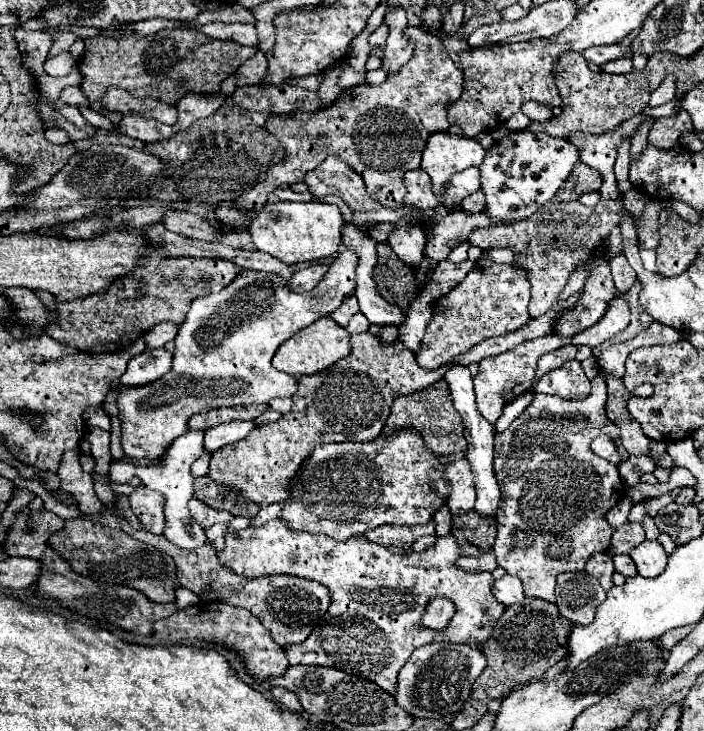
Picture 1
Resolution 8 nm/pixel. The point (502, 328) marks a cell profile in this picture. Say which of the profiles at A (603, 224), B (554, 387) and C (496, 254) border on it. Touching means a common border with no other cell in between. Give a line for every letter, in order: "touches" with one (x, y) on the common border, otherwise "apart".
A: touches (529, 284)
B: apart
C: touches (496, 262)

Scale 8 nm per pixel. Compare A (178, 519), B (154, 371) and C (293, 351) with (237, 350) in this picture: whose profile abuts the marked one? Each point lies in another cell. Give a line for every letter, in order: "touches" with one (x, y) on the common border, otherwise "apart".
A: touches (171, 443)
B: touches (153, 381)
C: touches (286, 340)

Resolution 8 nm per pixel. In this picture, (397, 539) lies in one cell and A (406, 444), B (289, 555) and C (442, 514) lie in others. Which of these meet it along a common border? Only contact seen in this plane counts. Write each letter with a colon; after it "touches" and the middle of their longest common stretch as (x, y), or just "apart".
A: touches (397, 525)
B: touches (374, 542)
C: touches (434, 527)

